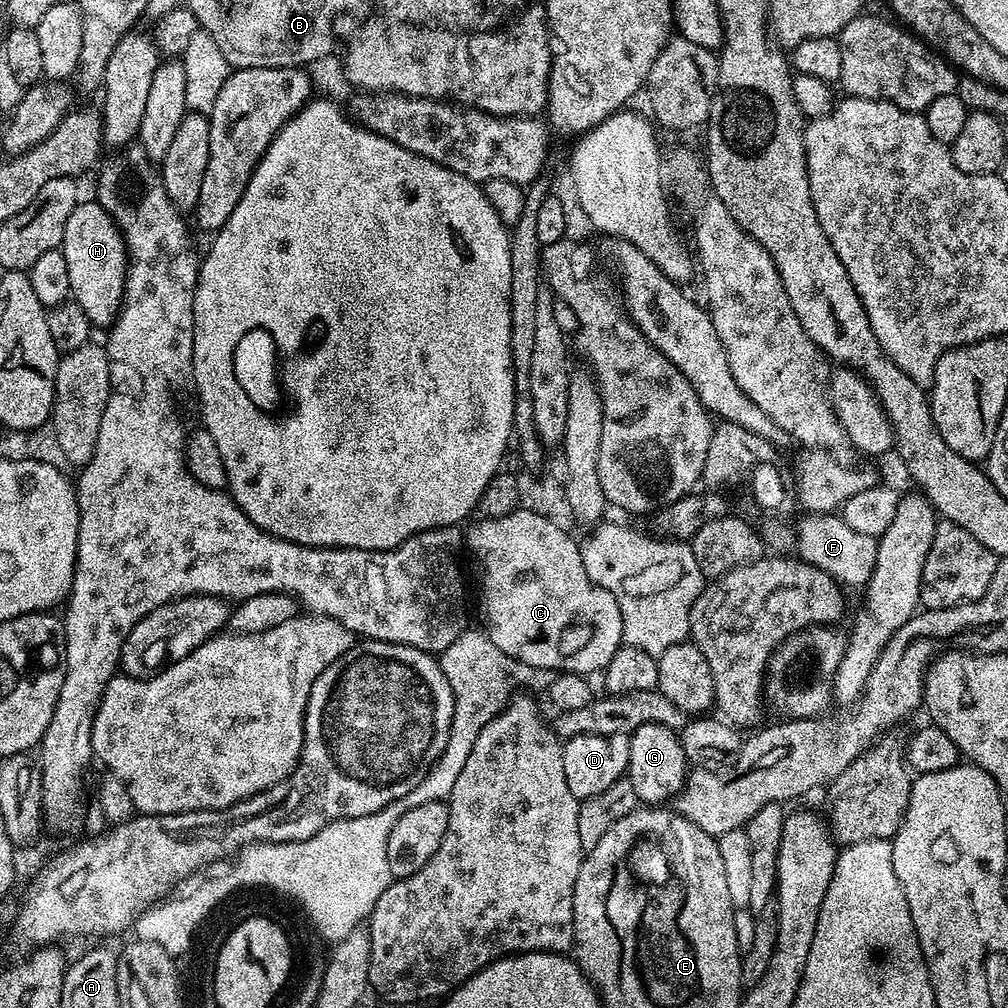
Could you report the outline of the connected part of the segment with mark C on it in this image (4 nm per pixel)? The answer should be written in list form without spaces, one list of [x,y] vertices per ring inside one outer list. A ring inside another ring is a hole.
[[[521,508],[516,509],[510,515],[504,515],[500,519],[484,518],[481,521],[467,531],[466,542],[469,549],[471,550],[472,548],[473,552],[478,554],[482,570],[482,606],[486,620],[486,625],[484,626],[491,641],[508,657],[512,657],[524,665],[546,669],[551,672],[565,671],[587,676],[594,675],[594,672],[596,674],[601,673],[623,643],[624,627],[621,620],[621,608],[617,604],[617,599],[606,588],[593,584],[589,575],[586,574],[579,541],[577,540],[576,542],[571,533],[560,530],[560,528],[557,528],[549,520],[534,511]]]

